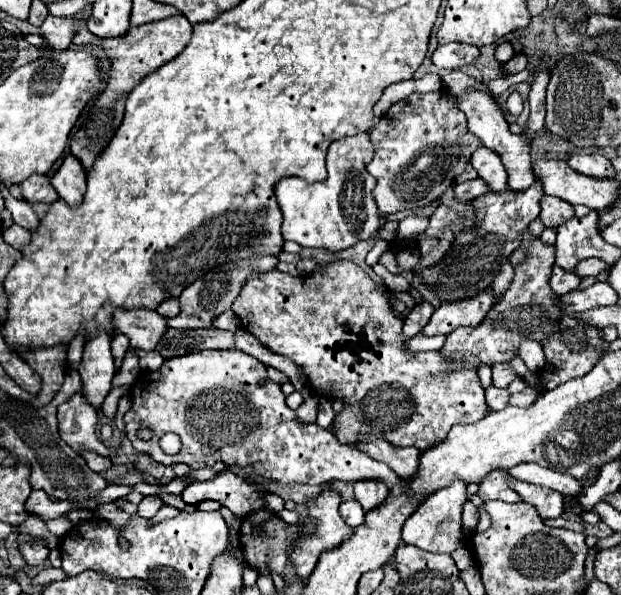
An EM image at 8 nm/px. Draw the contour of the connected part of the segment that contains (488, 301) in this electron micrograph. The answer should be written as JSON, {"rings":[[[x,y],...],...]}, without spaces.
{"rings":[[[491,288],[481,290],[481,294],[465,298],[461,302],[445,302],[433,312],[429,324],[421,332],[425,336],[435,336],[435,334],[449,334],[459,326],[477,326],[477,322],[485,318],[493,302],[495,294]]]}

